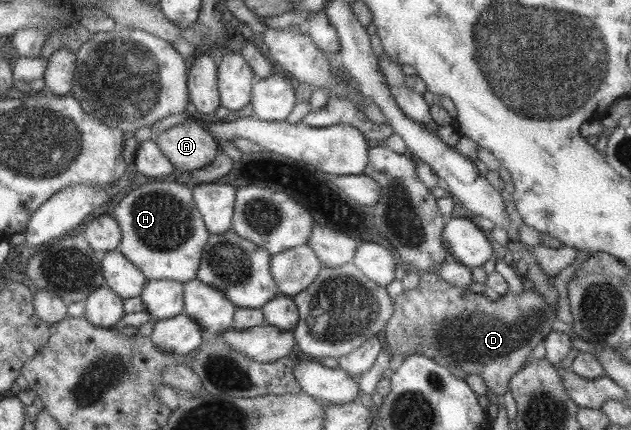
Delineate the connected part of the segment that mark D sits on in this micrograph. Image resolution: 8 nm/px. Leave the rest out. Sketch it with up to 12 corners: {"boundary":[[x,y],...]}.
{"boundary":[[430,270],[393,299],[384,347],[501,396],[556,309]]}

